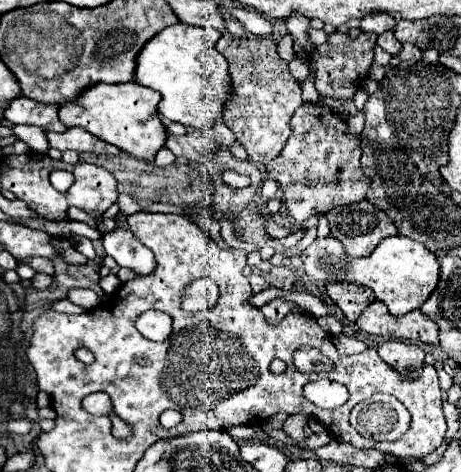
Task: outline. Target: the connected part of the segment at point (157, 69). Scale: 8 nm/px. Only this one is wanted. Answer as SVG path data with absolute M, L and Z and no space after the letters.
M176 23L160 31L156 37L152 37L136 57L136 71L134 71L134 81L158 91L162 95L158 103L158 115L164 123L176 121L186 127L196 127L196 129L208 129L214 125L216 119L222 117L224 101L228 97L230 89L230 75L228 75L228 61L224 59L222 53L216 51L216 41L220 39L220 31L216 29L206 29L206 27L192 27L184 23Z

